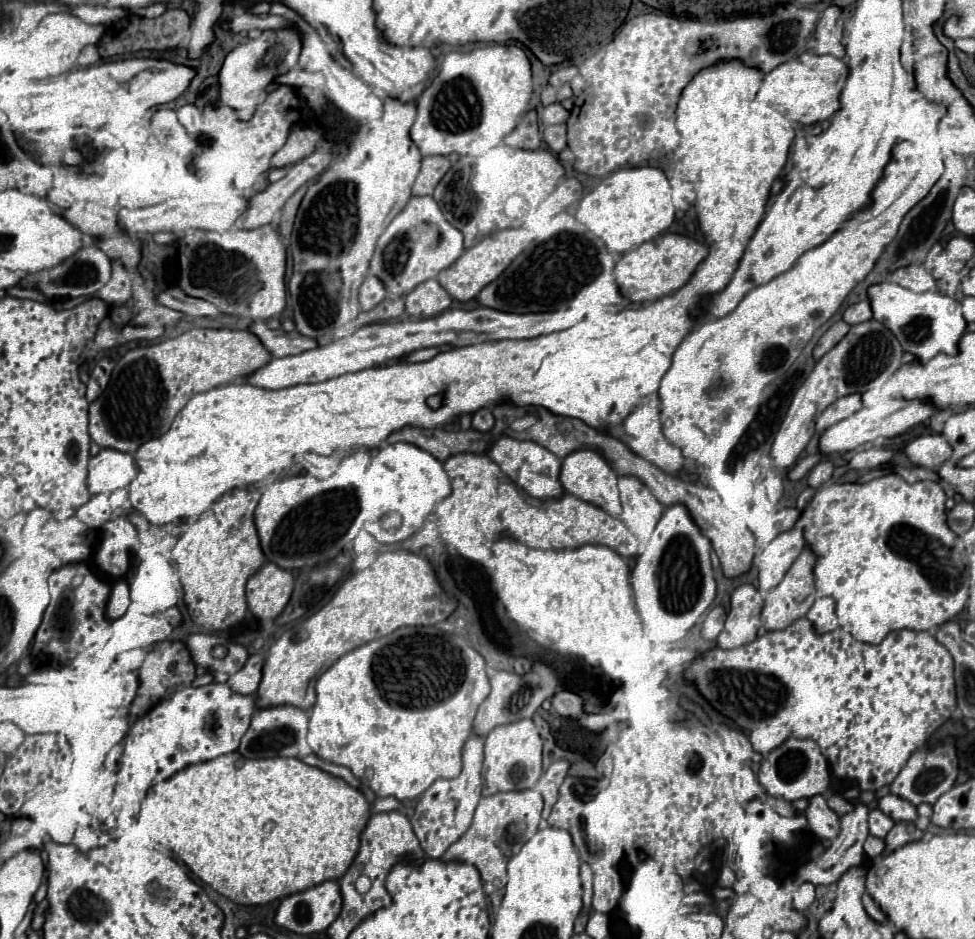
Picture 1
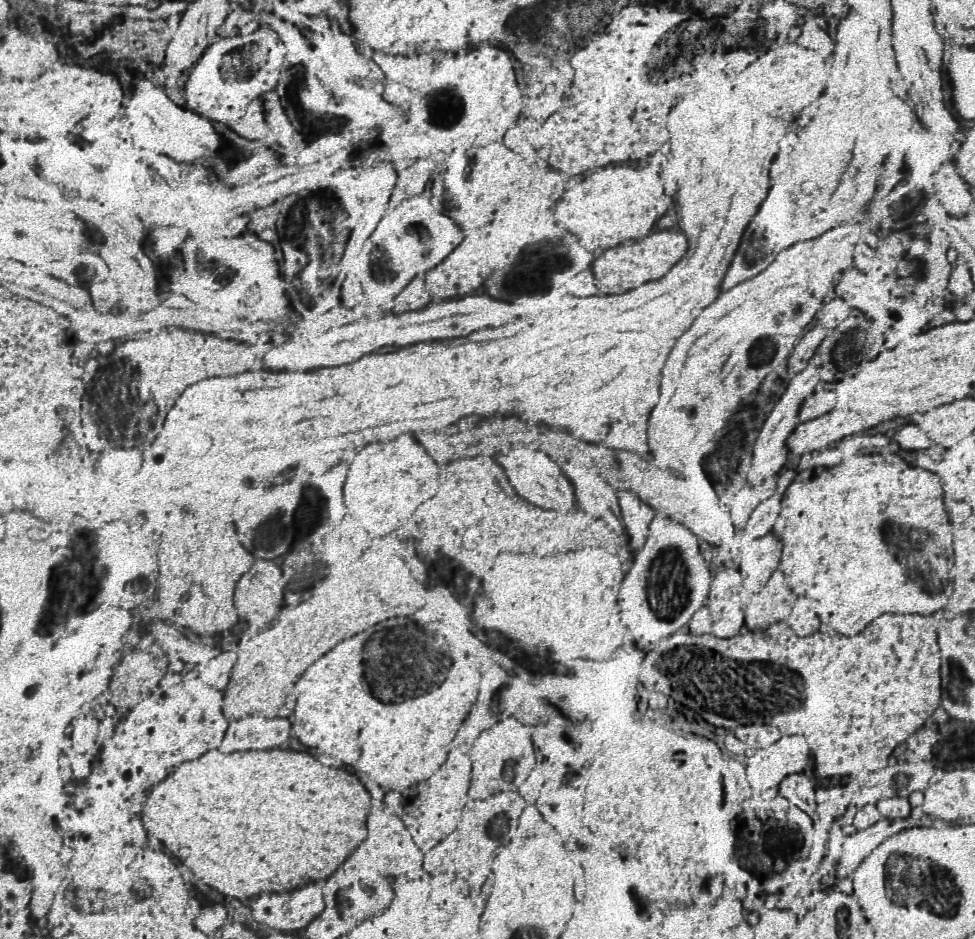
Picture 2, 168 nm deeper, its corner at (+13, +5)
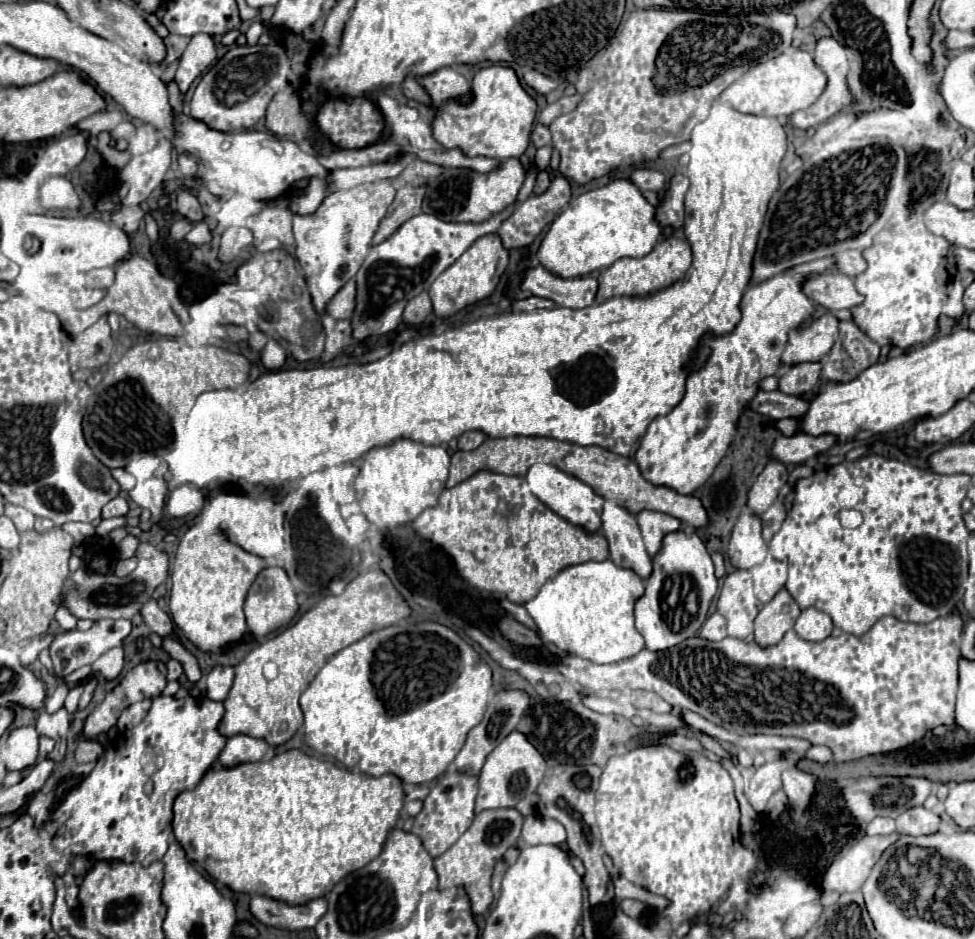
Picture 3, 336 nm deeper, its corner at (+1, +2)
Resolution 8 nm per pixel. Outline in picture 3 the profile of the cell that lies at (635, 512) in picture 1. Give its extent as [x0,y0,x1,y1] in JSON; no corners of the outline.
[636,511,682,557]

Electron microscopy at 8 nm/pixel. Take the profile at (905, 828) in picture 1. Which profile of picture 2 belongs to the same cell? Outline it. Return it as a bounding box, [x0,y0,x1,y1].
[834,820,924,878]

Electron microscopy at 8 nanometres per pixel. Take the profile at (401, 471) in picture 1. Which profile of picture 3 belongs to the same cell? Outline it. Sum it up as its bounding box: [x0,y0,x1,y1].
[356,439,450,531]

